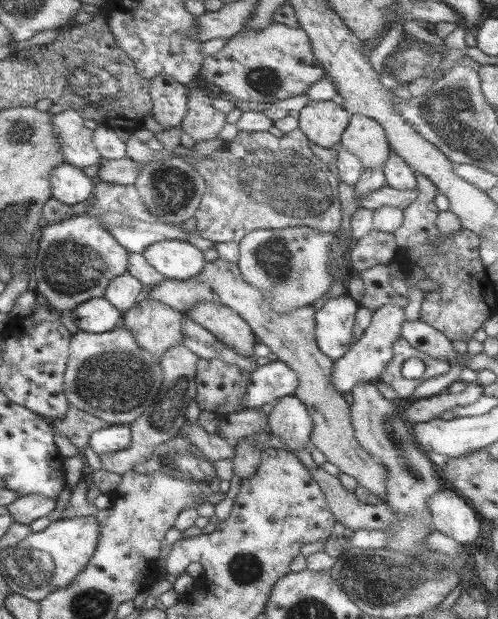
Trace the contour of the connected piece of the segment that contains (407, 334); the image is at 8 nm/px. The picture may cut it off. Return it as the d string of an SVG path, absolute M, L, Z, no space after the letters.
M405 321L402 328L402 338L409 341L411 345L417 349L421 349L428 356L437 358L438 360L447 361L450 364L461 364L463 367L464 362L459 359L459 353L454 349L452 341L448 340L441 332L438 332L433 326L426 324L424 321Z

